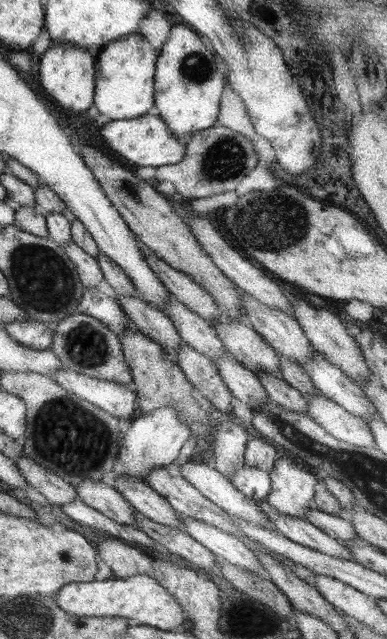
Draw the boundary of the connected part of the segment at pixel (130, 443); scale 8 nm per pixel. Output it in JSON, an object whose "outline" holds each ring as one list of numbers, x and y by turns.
{"outline":[[173,406,160,407,142,414,139,419,131,421,129,431,122,439,123,445,118,458,127,467,123,474,143,480,151,468,171,465,178,458,183,443,189,437,191,437,191,428,183,422]]}

